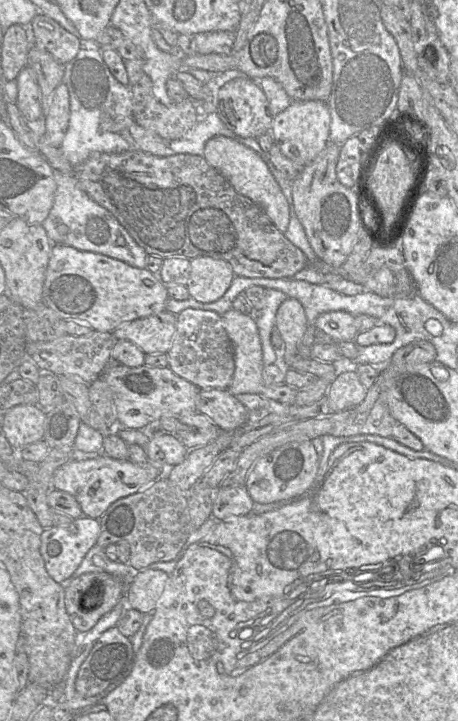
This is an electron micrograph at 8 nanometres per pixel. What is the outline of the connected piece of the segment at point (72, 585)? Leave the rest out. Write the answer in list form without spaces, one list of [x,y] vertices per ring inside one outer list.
[[[89,572],[72,577],[64,585],[66,611],[79,634],[91,630],[97,622],[120,602],[125,601],[126,585],[108,573]]]

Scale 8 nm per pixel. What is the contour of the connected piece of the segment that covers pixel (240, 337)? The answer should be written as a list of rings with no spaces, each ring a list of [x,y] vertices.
[[[232,308],[222,315],[222,321],[227,335],[233,345],[235,359],[235,371],[227,390],[234,396],[245,393],[260,394],[281,404],[294,403],[297,393],[295,388],[286,383],[279,385],[266,385],[263,380],[263,350],[258,327],[253,315],[242,313]]]

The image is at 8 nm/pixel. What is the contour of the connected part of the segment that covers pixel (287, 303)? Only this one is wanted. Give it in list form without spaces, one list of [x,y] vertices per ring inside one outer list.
[[[287,297],[277,310],[275,327],[284,341],[285,354],[298,353],[298,345],[307,330],[304,307],[295,298]]]

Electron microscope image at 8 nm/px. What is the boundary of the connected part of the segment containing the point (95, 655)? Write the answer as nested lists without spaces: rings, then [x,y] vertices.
[[[116,626],[108,629],[98,638],[80,666],[75,681],[76,694],[82,698],[98,698],[100,701],[129,674],[133,663],[131,639],[121,634]]]

